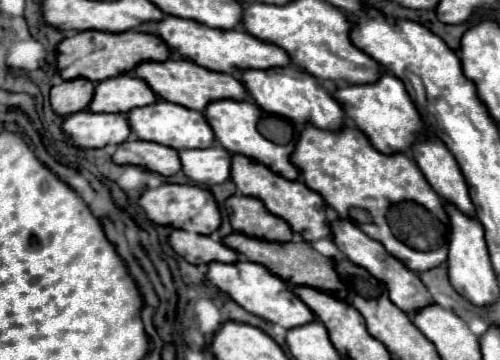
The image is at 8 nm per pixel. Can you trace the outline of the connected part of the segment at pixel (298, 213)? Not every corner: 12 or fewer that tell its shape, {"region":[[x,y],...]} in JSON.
{"region":[[233,155],[231,179],[313,243],[333,239],[325,201],[303,181]]}

